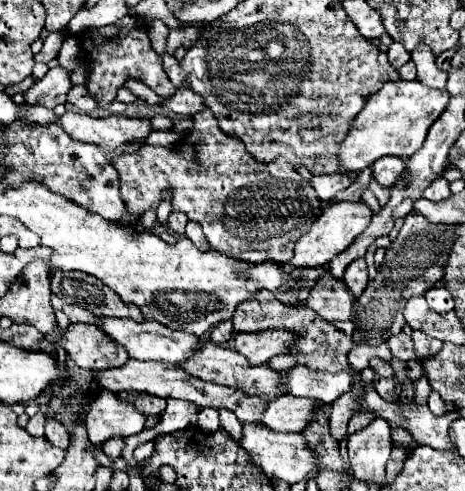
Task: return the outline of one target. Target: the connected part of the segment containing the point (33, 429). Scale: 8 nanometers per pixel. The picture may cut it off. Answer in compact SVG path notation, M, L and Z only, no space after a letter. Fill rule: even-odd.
M37 412L37 414L29 420L27 432L29 432L31 436L45 436L45 416L43 416L41 412Z

